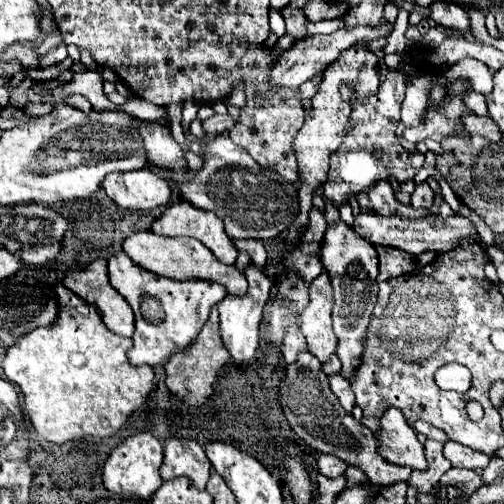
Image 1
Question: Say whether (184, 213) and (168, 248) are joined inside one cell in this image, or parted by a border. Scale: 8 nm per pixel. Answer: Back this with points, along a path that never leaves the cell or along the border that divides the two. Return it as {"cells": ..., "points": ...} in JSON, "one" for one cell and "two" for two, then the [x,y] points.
{"cells":"two","points":[[150,229],[152,233],[165,238],[189,237],[197,239],[216,256],[218,261],[221,261],[224,265],[235,265]]}

